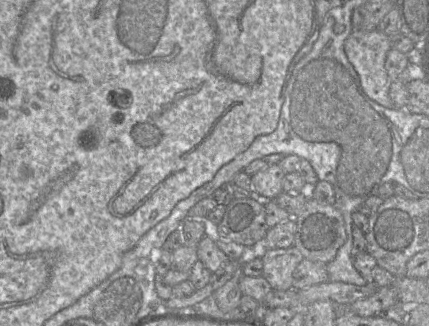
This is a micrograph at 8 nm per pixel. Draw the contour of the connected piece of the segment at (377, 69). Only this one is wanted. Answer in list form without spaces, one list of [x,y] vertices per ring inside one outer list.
[[[355,29],[344,42],[345,54],[359,75],[362,89],[370,99],[386,108],[394,108],[389,95],[392,79],[385,68],[391,48],[389,36],[377,29]]]

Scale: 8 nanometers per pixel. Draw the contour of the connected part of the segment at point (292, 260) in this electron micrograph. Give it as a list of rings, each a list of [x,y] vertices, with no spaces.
[[[295,246],[266,249],[262,255],[262,276],[268,281],[272,290],[290,290],[293,288],[293,273],[303,259]]]

